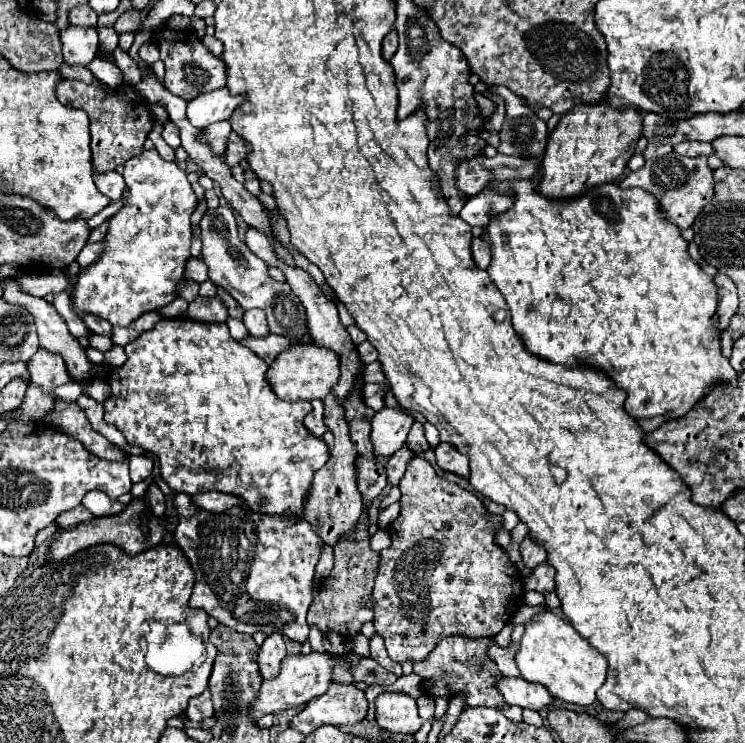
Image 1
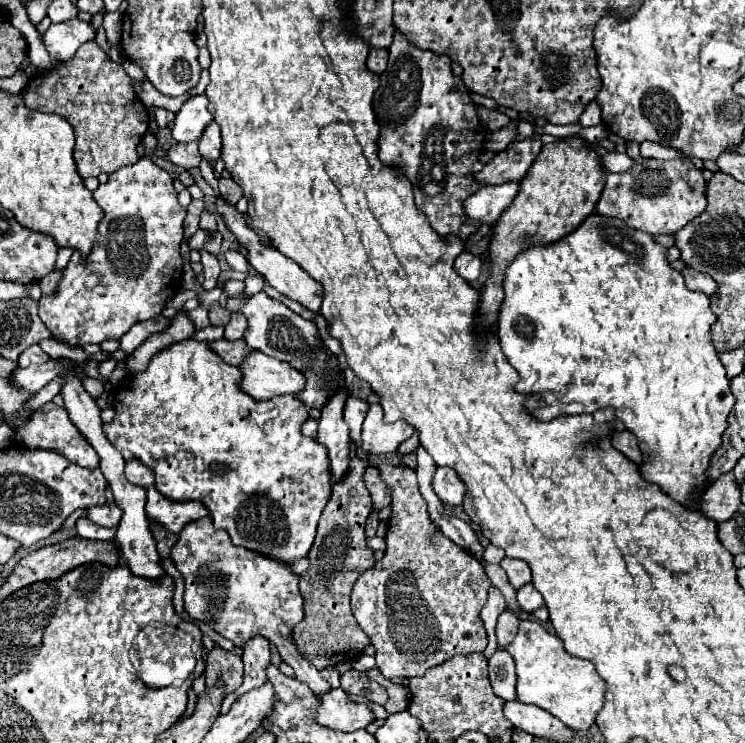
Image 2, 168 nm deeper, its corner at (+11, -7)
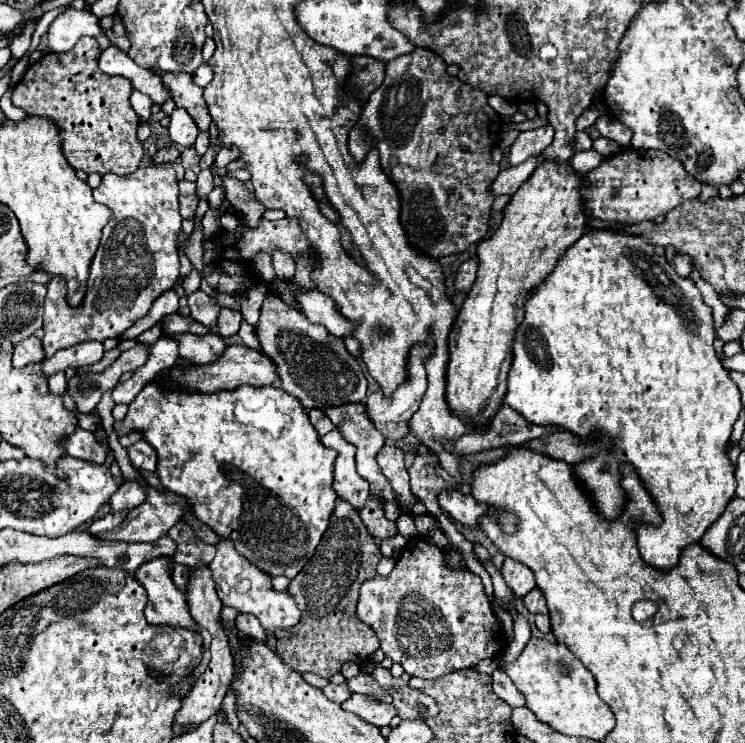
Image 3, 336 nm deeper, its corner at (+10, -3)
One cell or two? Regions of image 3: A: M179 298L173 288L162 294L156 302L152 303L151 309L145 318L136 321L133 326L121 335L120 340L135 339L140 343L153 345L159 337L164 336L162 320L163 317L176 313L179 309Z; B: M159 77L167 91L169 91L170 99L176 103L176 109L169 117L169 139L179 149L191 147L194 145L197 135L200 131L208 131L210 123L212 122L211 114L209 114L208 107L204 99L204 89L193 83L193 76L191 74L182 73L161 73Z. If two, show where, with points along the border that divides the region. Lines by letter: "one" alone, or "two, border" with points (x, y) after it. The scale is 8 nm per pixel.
A: two, border (161, 321), (143, 331), (135, 339)
B: two, border (177, 108), (181, 107), (185, 110), (199, 129)

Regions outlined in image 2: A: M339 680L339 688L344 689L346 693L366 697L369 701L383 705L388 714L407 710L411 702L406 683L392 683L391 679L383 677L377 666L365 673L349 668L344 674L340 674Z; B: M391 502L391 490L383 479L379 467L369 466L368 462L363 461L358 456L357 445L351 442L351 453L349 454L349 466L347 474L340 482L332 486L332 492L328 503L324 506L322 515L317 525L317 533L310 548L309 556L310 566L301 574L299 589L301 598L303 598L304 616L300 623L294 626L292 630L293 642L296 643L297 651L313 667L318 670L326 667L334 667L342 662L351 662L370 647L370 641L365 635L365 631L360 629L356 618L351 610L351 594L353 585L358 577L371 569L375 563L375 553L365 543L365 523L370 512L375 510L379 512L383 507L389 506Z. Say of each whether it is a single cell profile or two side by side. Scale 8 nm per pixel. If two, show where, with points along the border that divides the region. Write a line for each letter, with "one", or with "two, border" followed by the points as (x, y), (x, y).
A: two, border (365, 672), (369, 678), (375, 680), (386, 691), (384, 705)
B: two, border (369, 466), (364, 470), (363, 480), (371, 498), (373, 509)

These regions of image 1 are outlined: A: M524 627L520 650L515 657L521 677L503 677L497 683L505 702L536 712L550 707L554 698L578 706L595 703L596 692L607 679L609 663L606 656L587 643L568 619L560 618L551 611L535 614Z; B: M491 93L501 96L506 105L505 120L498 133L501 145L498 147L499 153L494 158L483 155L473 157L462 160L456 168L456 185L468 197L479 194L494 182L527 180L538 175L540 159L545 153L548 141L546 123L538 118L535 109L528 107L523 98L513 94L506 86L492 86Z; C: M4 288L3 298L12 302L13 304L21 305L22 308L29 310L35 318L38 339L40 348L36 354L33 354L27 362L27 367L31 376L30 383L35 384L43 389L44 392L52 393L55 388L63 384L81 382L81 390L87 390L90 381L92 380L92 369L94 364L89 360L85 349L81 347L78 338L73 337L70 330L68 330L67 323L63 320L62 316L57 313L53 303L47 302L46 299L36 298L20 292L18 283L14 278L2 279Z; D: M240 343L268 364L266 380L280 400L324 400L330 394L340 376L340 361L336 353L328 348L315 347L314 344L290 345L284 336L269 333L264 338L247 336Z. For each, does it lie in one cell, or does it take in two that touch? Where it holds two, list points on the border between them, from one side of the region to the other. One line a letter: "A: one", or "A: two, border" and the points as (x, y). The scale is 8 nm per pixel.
A: two, border (521, 677), (538, 683), (553, 698)
B: two, border (499, 153), (523, 157), (538, 156), (540, 158)
C: two, border (40, 348), (45, 347), (50, 351), (55, 351), (62, 358), (67, 374), (72, 380)
D: two, border (289, 344), (276, 354), (270, 365)

